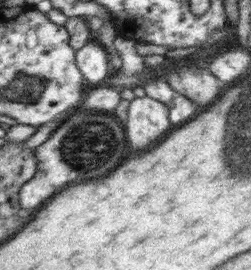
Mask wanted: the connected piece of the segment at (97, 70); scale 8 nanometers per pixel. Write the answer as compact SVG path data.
M92 42L75 51L75 64L90 89L98 87L111 72L107 51Z

